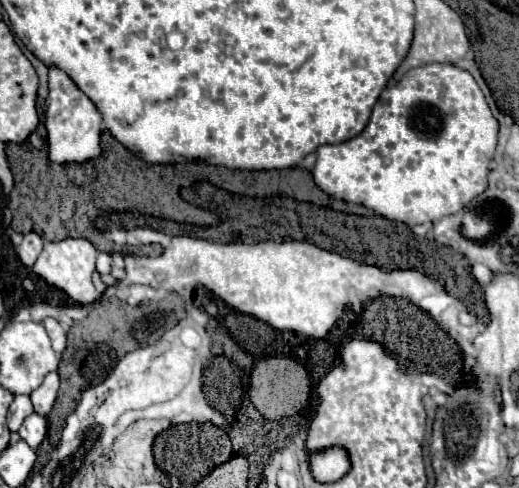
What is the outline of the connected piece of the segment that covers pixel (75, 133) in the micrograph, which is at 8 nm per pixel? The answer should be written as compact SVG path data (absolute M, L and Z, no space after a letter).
M49 67L49 97L45 109L45 127L49 143L49 159L53 163L83 163L95 159L101 153L99 137L103 131L103 119L91 99L75 85L75 81L61 69Z

